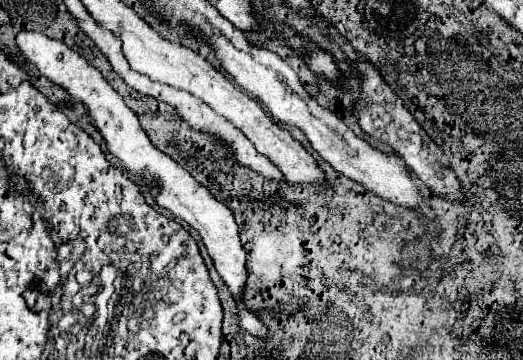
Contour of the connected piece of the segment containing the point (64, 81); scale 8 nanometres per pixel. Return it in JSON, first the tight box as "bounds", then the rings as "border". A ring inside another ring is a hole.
{"bounds":[16,31,270,341],"border":[[[34,31],[18,33],[16,43],[18,43],[20,51],[26,55],[26,59],[30,63],[34,63],[36,69],[44,77],[48,77],[56,85],[64,87],[74,99],[82,101],[88,107],[90,119],[94,121],[94,125],[98,127],[98,131],[106,139],[110,153],[122,163],[122,167],[126,171],[130,171],[132,175],[146,177],[146,179],[152,181],[152,197],[156,199],[156,203],[162,209],[170,211],[172,215],[182,217],[190,227],[194,227],[198,231],[208,255],[214,261],[214,267],[216,267],[218,275],[228,285],[228,289],[230,289],[230,293],[232,293],[232,297],[236,301],[240,327],[246,333],[250,333],[250,335],[254,335],[254,337],[258,337],[262,341],[268,341],[270,339],[268,327],[258,319],[258,315],[254,311],[244,307],[242,289],[246,289],[246,279],[248,279],[246,251],[244,251],[244,247],[240,243],[238,225],[234,221],[232,211],[224,203],[220,203],[206,187],[202,187],[186,169],[182,169],[176,161],[172,161],[168,155],[164,155],[162,151],[158,151],[150,143],[148,135],[140,127],[140,121],[138,121],[136,113],[130,107],[126,107],[126,103],[118,95],[118,91],[114,91],[108,85],[108,81],[102,77],[102,73],[94,65],[90,65],[82,55],[78,55],[76,51],[66,47],[62,41],[50,39],[48,35],[34,33]]]}

